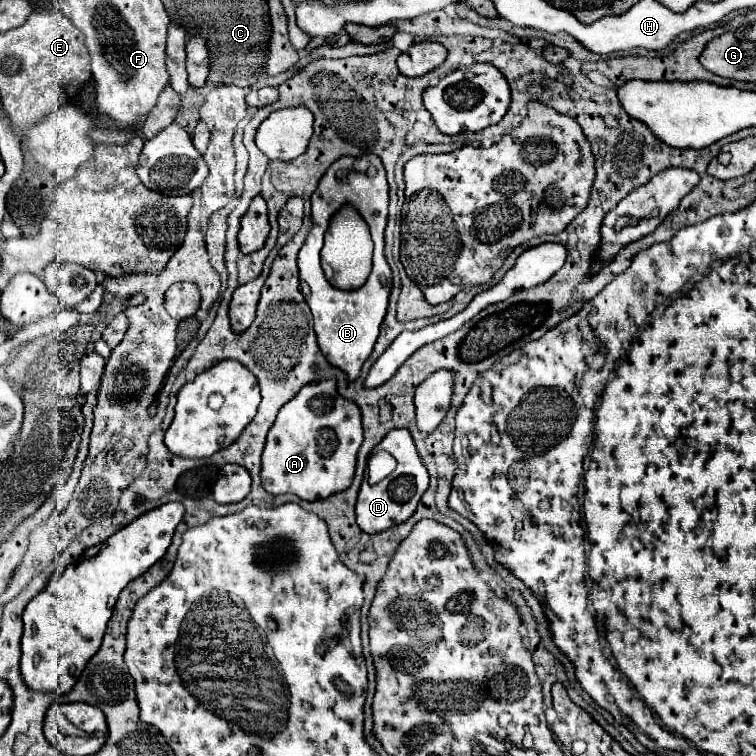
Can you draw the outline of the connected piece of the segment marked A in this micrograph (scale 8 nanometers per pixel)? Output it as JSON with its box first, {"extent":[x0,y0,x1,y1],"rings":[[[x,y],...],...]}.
{"extent":[262,378,362,502],"rings":[[[334,378],[308,384],[280,408],[268,432],[262,452],[262,486],[270,494],[290,492],[310,502],[328,498],[352,484],[360,444],[362,414],[358,404],[338,394]]]}

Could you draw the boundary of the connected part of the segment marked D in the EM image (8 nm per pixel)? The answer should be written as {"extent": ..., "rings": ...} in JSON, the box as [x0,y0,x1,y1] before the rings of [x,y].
{"extent":[356,428,430,534],"rings":[[[406,428],[390,430],[384,436],[384,440],[380,444],[376,444],[374,450],[388,450],[396,458],[398,466],[392,474],[388,474],[378,484],[368,484],[368,480],[362,482],[358,502],[356,502],[356,522],[368,534],[378,534],[396,524],[406,522],[414,514],[414,510],[416,510],[422,494],[428,490],[428,482],[430,482],[430,474],[428,474],[426,466],[422,464],[418,452],[416,452],[416,444]]]}

